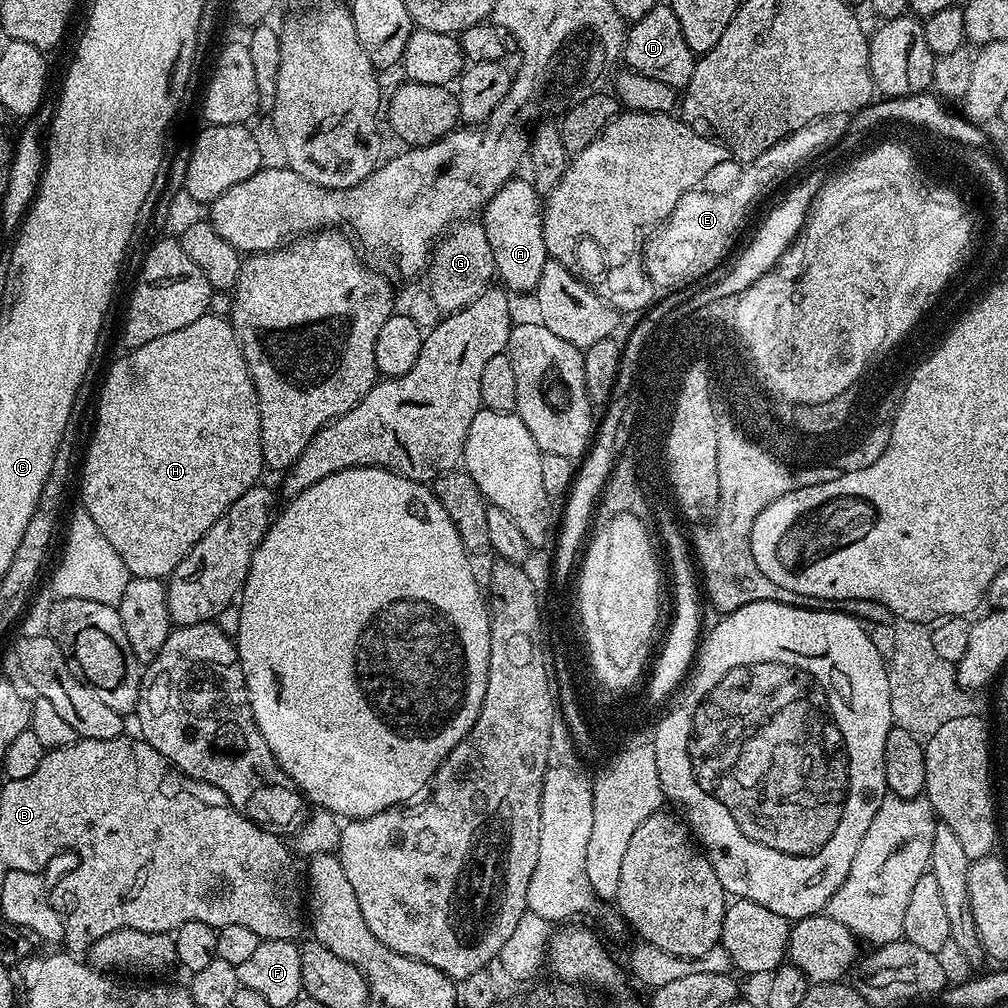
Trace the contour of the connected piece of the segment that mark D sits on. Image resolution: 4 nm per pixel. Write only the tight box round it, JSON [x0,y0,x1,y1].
[622,2,697,90]

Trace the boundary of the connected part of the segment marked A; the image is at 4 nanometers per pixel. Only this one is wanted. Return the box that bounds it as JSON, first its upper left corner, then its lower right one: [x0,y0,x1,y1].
[480,178,549,293]

